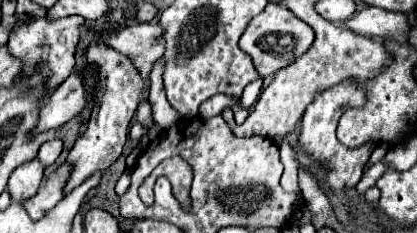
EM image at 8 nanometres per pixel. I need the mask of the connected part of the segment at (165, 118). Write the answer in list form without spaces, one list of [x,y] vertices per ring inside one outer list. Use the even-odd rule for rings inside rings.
[[[155,62],[155,68],[151,72],[151,92],[149,92],[149,104],[153,108],[153,120],[161,126],[161,128],[171,128],[173,124],[177,124],[181,120],[181,114],[177,110],[173,110],[165,98],[163,92],[163,84],[161,84],[161,62]]]

